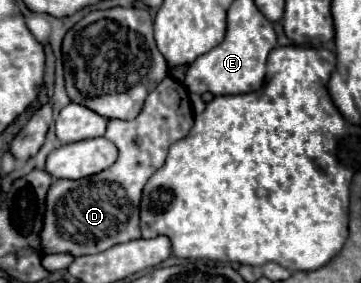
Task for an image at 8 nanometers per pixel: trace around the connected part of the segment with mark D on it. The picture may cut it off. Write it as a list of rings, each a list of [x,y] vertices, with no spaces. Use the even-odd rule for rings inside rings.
[[[167,75],[145,99],[145,105],[141,109],[141,113],[131,119],[131,121],[121,121],[121,119],[109,119],[107,123],[107,131],[105,137],[119,149],[119,157],[117,161],[91,177],[85,179],[77,179],[77,181],[65,181],[59,179],[53,183],[53,187],[49,189],[47,195],[47,211],[45,211],[45,227],[41,231],[41,241],[45,243],[45,253],[71,253],[75,257],[79,255],[93,255],[93,253],[101,253],[107,251],[113,245],[119,243],[127,243],[137,239],[139,233],[139,201],[141,201],[141,191],[147,183],[147,179],[165,163],[167,151],[169,147],[177,141],[183,139],[189,129],[193,127],[193,109],[191,109],[191,101],[189,101],[189,93],[187,87],[173,79],[171,75]]]

